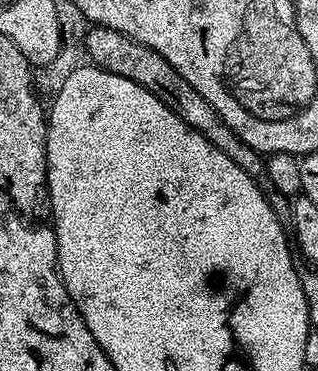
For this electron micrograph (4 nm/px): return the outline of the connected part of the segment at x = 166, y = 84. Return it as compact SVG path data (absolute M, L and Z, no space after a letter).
M92 26L87 30L89 32L84 36L84 48L92 59L89 61L95 67L104 68L107 72L113 72L122 78L130 78L130 82L138 82L142 90L150 90L154 98L166 102L166 106L170 106L174 114L178 114L190 127L201 132L215 148L222 150L222 154L226 154L226 158L238 162L238 166L242 166L246 174L250 174L253 178L265 175L266 164L261 153L248 146L222 120L222 114L218 114L218 110L214 110L214 106L210 106L210 102L206 102L206 98L202 98L202 94L198 94L198 90L194 90L194 86L190 86L190 82L186 82L186 78L182 78L182 74L178 74L178 70L174 70L174 66L170 66L170 62L166 62L162 54L158 54L158 50L150 50L150 46L142 46L142 42L118 30L99 26Z

